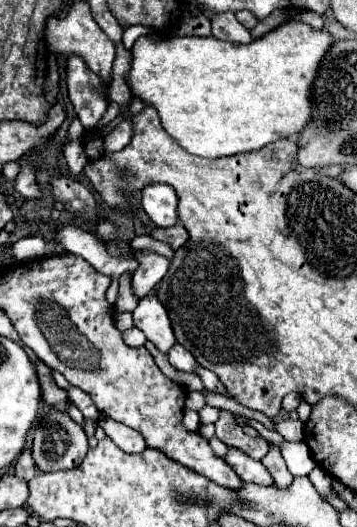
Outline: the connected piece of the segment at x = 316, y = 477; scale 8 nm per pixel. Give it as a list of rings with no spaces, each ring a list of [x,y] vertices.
[[[320,466],[315,467],[308,477],[321,497],[329,503],[333,495],[339,497],[332,489],[332,477]]]

